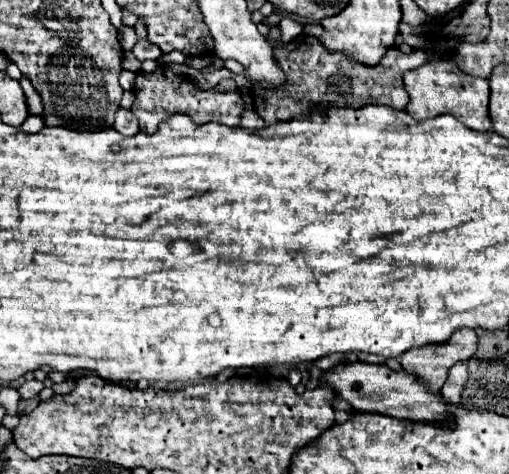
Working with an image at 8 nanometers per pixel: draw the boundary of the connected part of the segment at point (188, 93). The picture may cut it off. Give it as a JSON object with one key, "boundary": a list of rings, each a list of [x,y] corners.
{"boundary":[[[157,66],[157,70],[151,74],[137,72],[133,92],[135,92],[135,102],[131,110],[139,118],[139,128],[145,134],[153,134],[159,128],[159,124],[171,114],[187,114],[197,126],[207,124],[207,122],[219,122],[219,124],[235,128],[239,126],[239,118],[245,108],[243,98],[237,90],[235,92],[221,92],[217,88],[201,90],[195,84],[179,86],[179,72],[169,66]]]}

